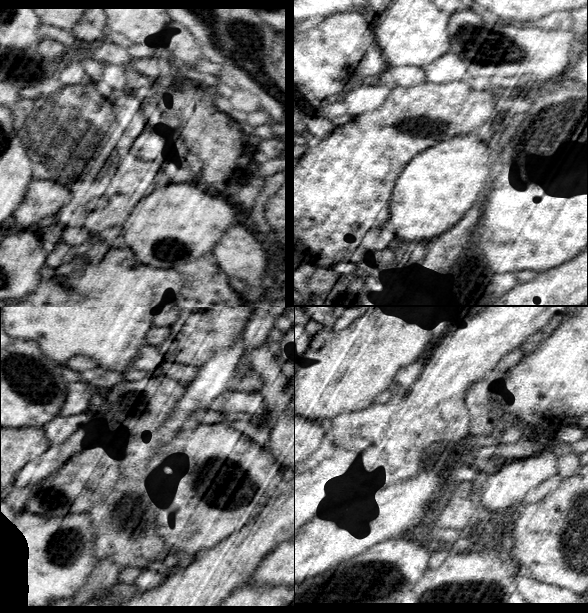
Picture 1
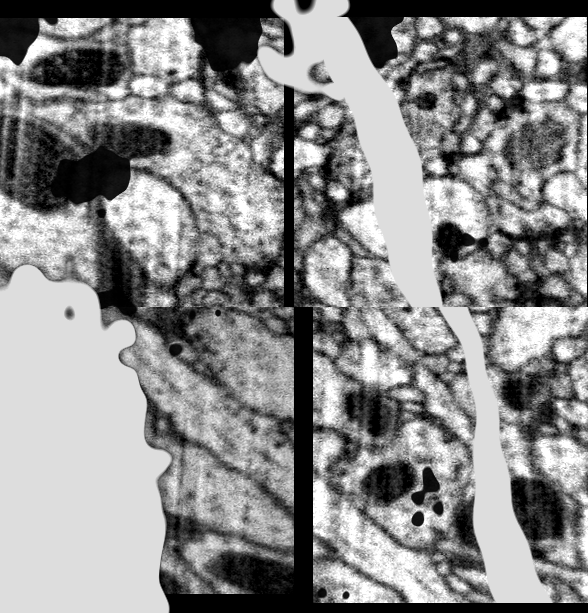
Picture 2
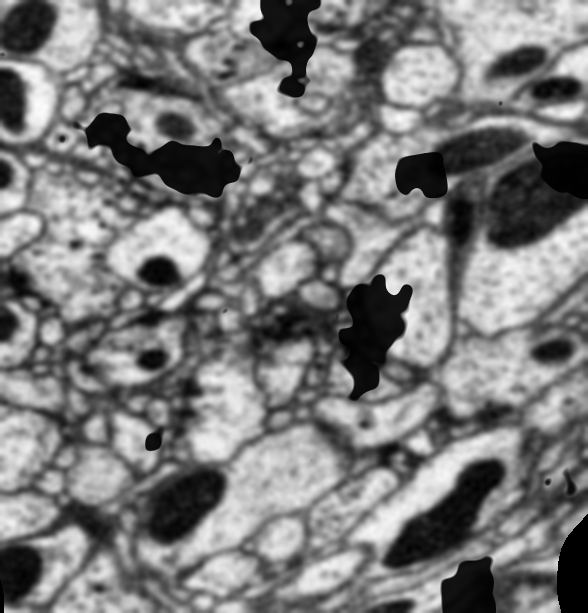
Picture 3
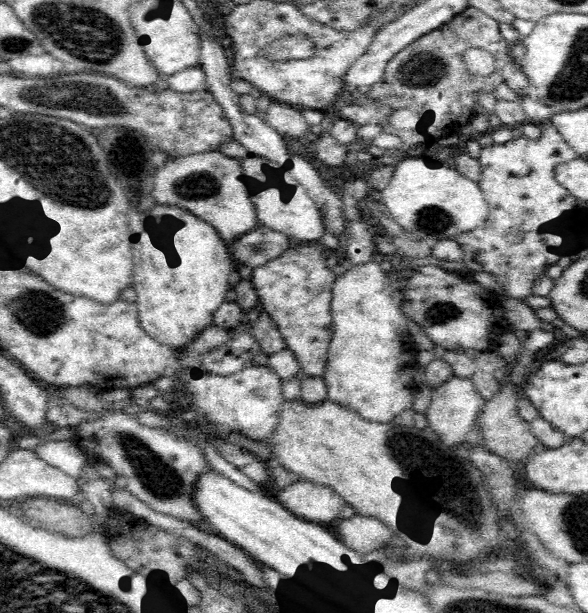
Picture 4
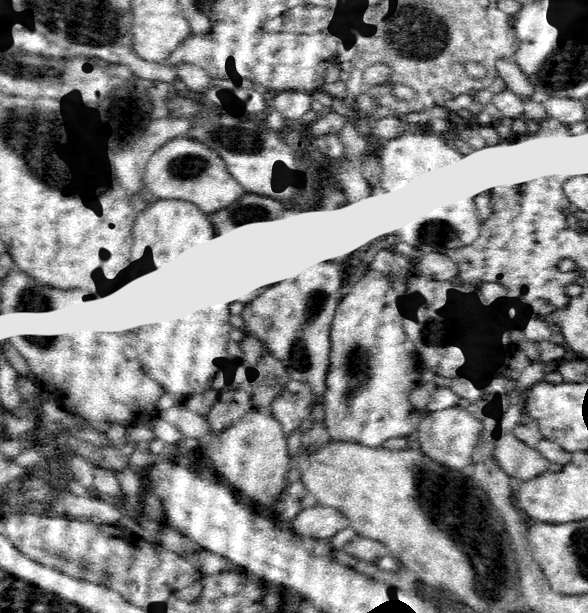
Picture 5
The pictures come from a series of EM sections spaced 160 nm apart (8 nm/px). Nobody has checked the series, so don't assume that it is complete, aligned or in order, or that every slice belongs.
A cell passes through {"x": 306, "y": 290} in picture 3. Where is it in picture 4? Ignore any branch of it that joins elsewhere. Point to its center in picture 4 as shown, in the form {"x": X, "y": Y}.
{"x": 263, "y": 245}

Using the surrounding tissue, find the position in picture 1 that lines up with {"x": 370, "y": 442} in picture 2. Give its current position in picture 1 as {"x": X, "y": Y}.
{"x": 252, "y": 453}

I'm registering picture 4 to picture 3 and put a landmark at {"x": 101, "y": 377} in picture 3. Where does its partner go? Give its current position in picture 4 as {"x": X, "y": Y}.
{"x": 493, "y": 326}

